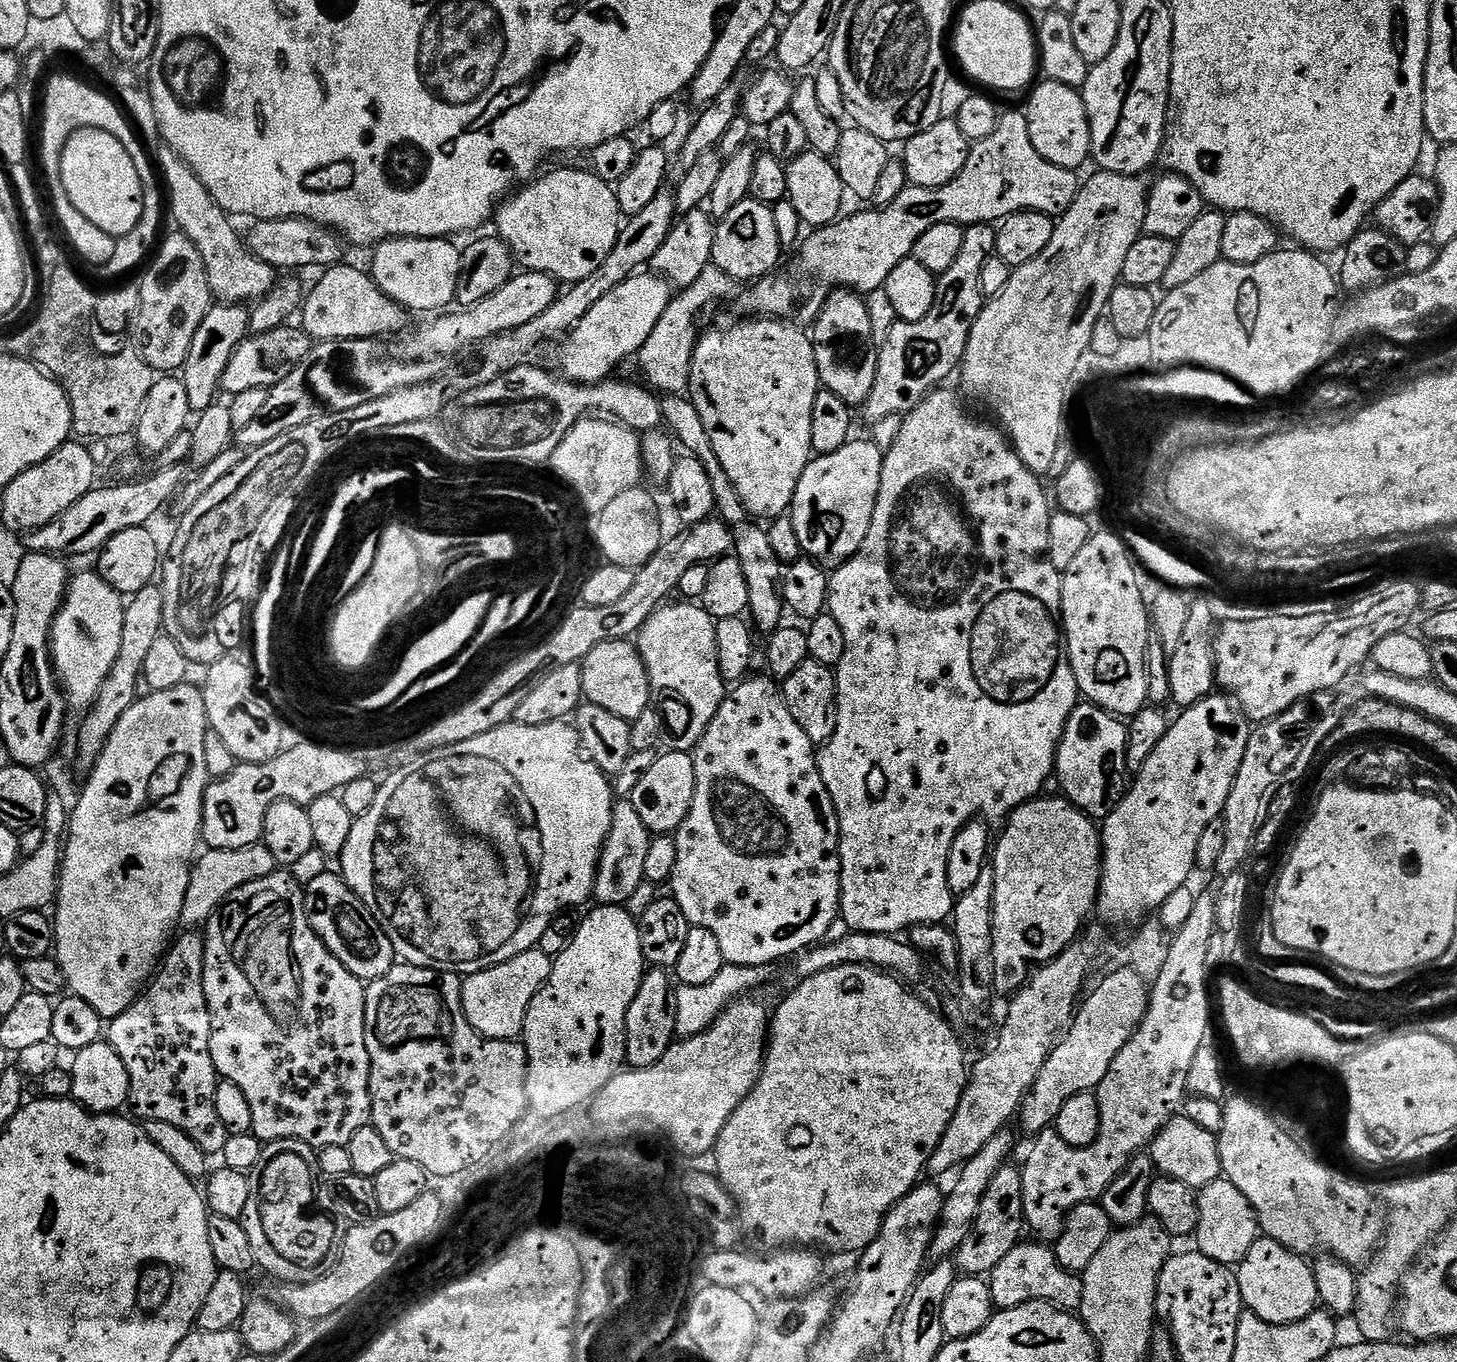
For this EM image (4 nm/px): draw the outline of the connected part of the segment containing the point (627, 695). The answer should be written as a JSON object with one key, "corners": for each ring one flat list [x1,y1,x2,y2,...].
{"corners":[[631,639,594,646,580,664,580,673,584,700,594,706,602,706,602,710,610,710,610,714,618,714,618,718,629,722,636,720,638,714,653,703,648,671,640,657,639,647]]}

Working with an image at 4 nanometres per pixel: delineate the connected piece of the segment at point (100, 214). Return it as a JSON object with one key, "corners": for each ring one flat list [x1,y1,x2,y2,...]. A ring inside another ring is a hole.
{"corners":[[100,129,78,130,62,150,61,176,70,202,106,234,119,238,138,226,144,205,142,178,138,178,126,147,112,134]]}

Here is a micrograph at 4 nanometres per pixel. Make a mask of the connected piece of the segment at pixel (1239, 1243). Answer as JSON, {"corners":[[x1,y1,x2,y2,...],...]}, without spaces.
{"corners":[[1223,1178,1210,1182,1210,1186,1199,1189,1196,1205,1198,1206,1198,1226,1194,1233,1195,1251,1200,1252,1206,1258,1214,1258,1214,1262,1239,1266,1250,1251,1250,1246,1261,1235,1260,1219,1256,1212,1246,1202,1246,1194,1238,1190]]}

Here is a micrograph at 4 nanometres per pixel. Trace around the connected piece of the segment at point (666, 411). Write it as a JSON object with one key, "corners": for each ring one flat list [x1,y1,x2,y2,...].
{"corners":[[665,393,661,397,661,404,667,429,668,427,671,429,668,430,673,434,679,445,681,445,680,443,683,444,684,450,689,455,696,456,706,467,710,486,714,489,717,515,722,518,730,518,732,523,734,555,742,566,742,572,746,574,746,590,750,590,748,612,750,613,751,623,757,629,760,627,764,634,771,634,781,627,783,620,780,619,786,616,786,605,782,587,782,565,779,558,774,554,774,549,770,547,768,529,757,523,755,519,746,518,747,512,744,504,738,498,737,491,734,490,733,483,730,482,726,470,718,461,718,456,714,453,714,448,710,443,710,436,706,433,706,426,703,425,701,415,698,414,698,410,692,404,691,399,681,393]]}

